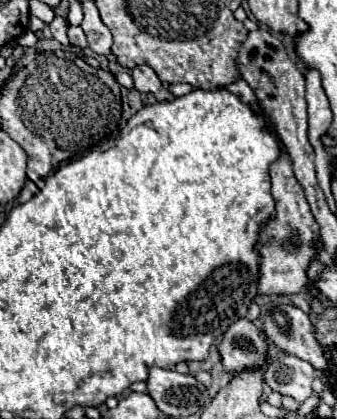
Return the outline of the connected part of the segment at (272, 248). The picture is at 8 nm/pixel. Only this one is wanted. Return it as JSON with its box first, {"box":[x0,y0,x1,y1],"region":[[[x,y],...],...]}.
{"box":[257,151,319,295],"region":[[[285,151],[271,165],[271,193],[275,199],[277,213],[263,227],[261,239],[257,243],[257,249],[263,255],[259,293],[265,293],[265,295],[299,293],[301,289],[307,287],[307,267],[315,255],[315,245],[311,245],[311,243],[315,243],[319,239],[319,225],[305,199],[303,187],[299,185],[299,181],[293,175],[291,159]]]}

